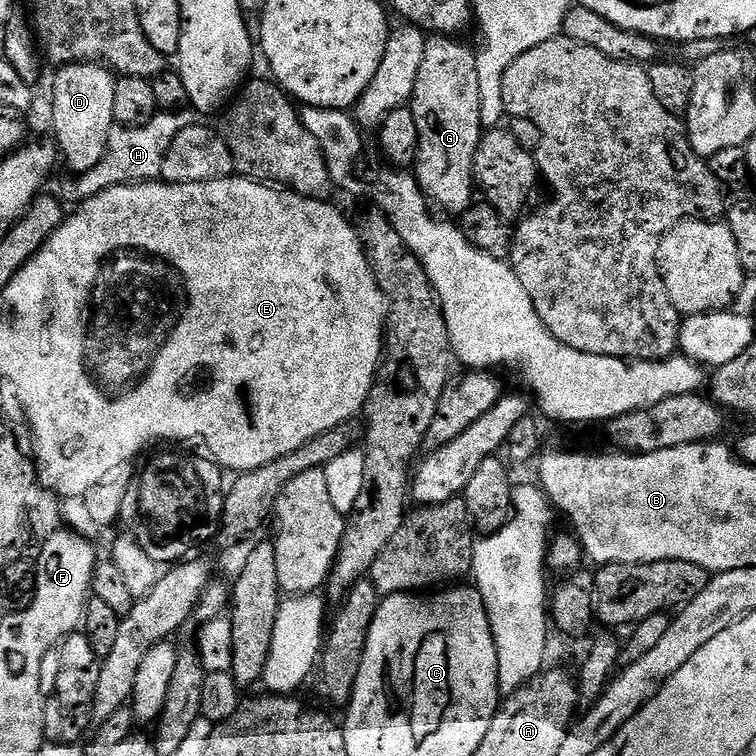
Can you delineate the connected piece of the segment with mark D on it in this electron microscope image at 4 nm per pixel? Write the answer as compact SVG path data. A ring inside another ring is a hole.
M75 62L63 65L59 69L56 81L52 84L52 124L57 147L63 163L64 160L74 174L88 174L88 171L97 169L107 150L110 132L116 125L113 118L114 96L117 77L105 65L99 62Z

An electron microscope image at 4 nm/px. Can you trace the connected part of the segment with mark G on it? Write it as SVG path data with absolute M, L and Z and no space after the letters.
M436 34L426 46L426 58L418 69L418 82L414 82L414 94L410 107L417 123L417 146L414 175L425 195L433 205L441 204L448 212L463 214L472 207L474 177L476 175L476 151L486 125L482 118L482 90L478 86L478 62L476 52L448 34Z

